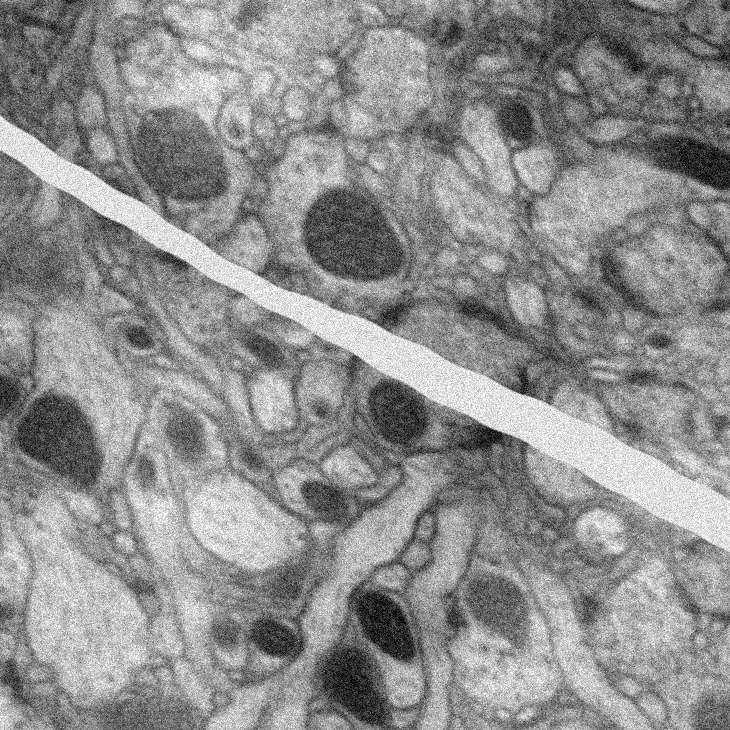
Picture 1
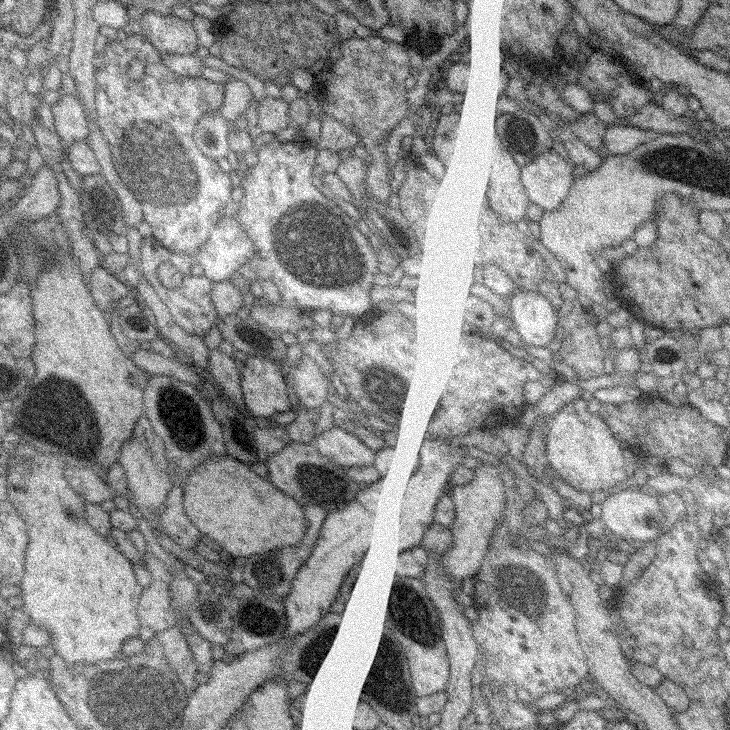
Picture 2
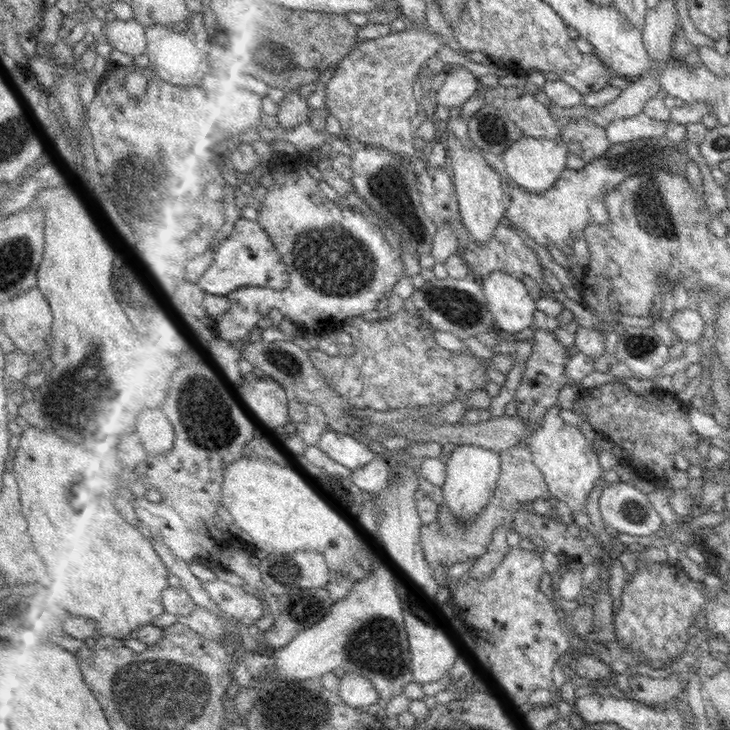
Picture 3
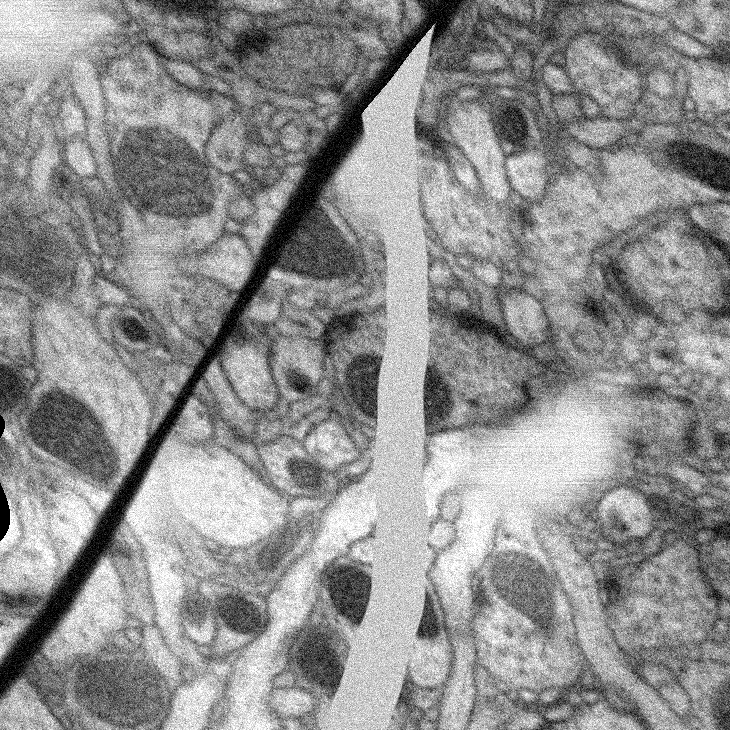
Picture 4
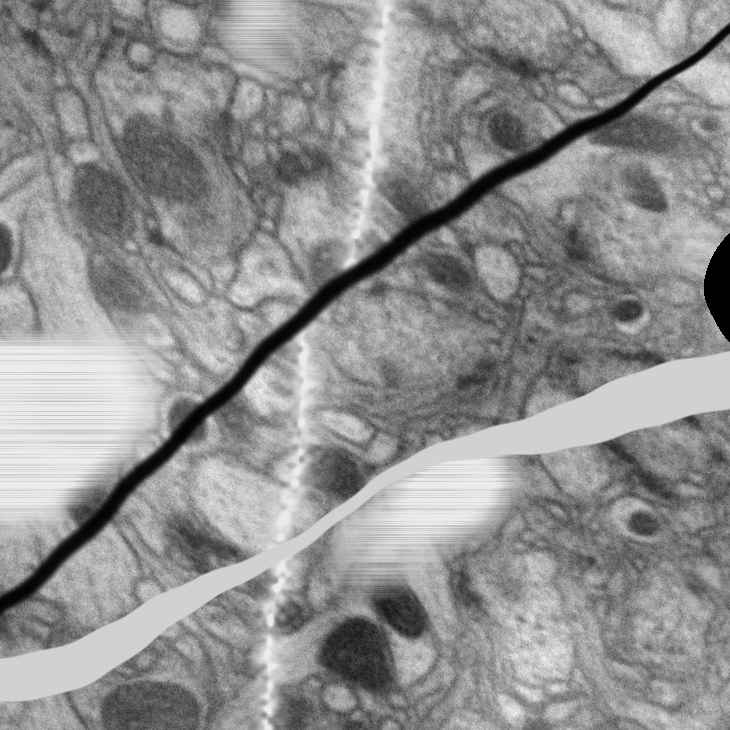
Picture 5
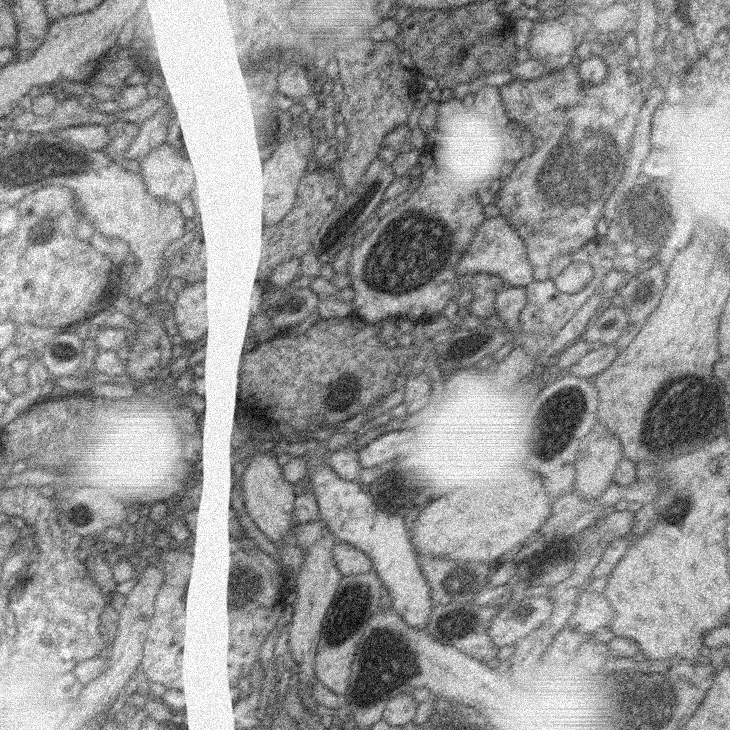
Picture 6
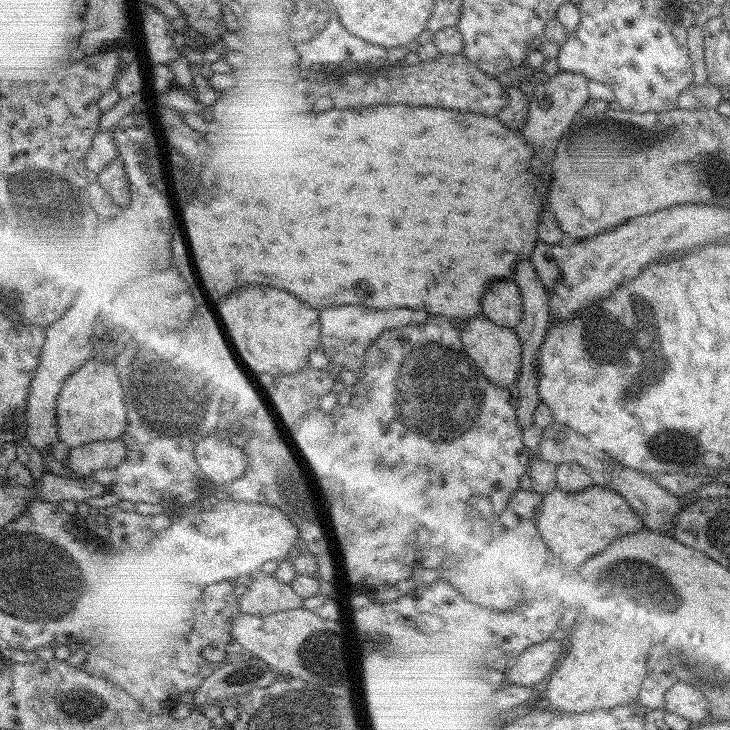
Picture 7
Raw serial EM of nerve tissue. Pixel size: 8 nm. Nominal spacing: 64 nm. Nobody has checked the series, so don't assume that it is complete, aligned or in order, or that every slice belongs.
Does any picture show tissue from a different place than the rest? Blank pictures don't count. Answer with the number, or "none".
7

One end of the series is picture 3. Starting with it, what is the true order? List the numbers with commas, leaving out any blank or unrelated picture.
3, 5, 6, 2, 1, 4

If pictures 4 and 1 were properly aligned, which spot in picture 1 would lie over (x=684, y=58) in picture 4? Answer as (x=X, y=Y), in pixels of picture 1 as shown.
(x=693, y=59)

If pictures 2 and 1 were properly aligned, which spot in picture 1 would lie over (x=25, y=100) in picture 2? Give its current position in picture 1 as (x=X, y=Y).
(x=45, y=92)

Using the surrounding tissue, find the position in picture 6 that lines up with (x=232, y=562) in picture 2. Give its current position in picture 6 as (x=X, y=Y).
(x=494, y=565)

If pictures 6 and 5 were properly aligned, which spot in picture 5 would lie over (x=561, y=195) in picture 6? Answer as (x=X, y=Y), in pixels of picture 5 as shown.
(x=189, y=195)

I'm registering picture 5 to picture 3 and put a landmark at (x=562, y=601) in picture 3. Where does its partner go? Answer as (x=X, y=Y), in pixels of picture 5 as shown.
(x=577, y=599)

